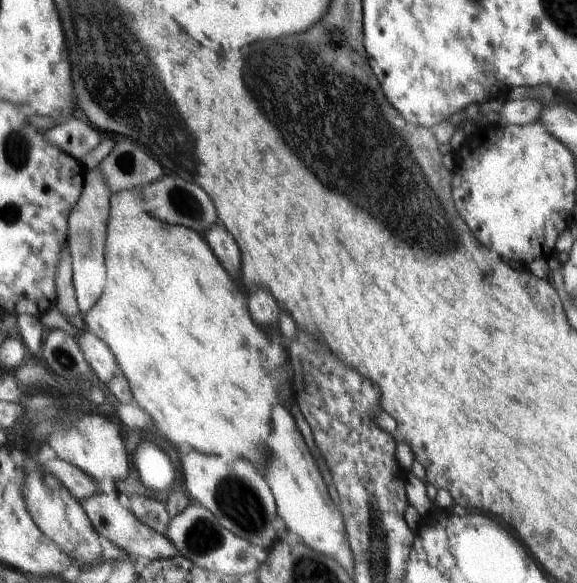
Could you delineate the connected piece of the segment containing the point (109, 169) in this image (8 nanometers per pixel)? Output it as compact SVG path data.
M117 140L100 164L112 193L147 186L164 176L161 164L129 140Z

